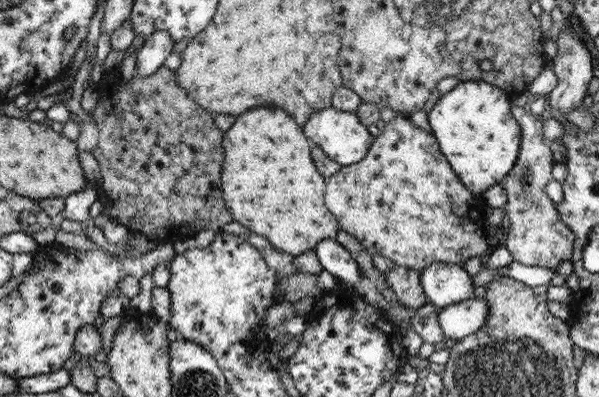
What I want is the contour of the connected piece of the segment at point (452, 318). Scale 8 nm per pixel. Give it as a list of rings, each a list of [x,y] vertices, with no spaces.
[[[473,296],[467,300],[461,300],[461,302],[455,302],[455,304],[439,309],[437,312],[437,323],[439,323],[439,329],[443,331],[443,336],[447,336],[451,343],[466,337],[473,331],[476,331],[477,328],[481,328],[485,324],[487,316],[489,316],[487,301]]]

